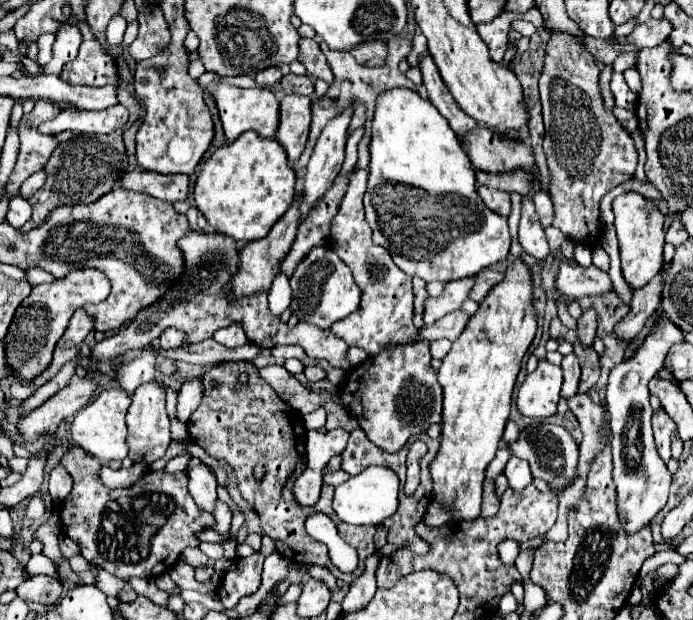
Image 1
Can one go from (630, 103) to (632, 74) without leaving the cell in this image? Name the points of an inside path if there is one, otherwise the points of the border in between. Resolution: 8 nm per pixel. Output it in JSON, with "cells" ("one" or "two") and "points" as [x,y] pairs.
{"cells":"two","points":[[623,73],[627,85],[632,89],[632,92],[635,93],[635,95],[638,95]]}

